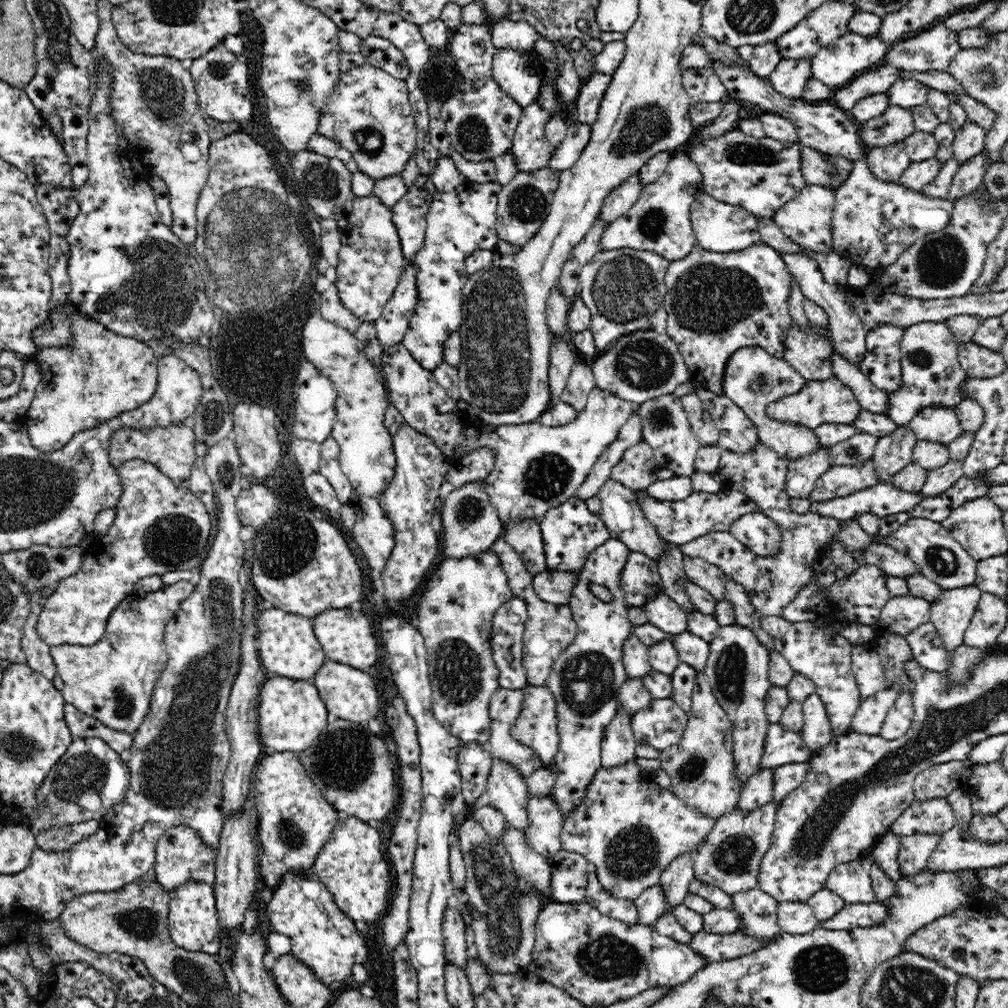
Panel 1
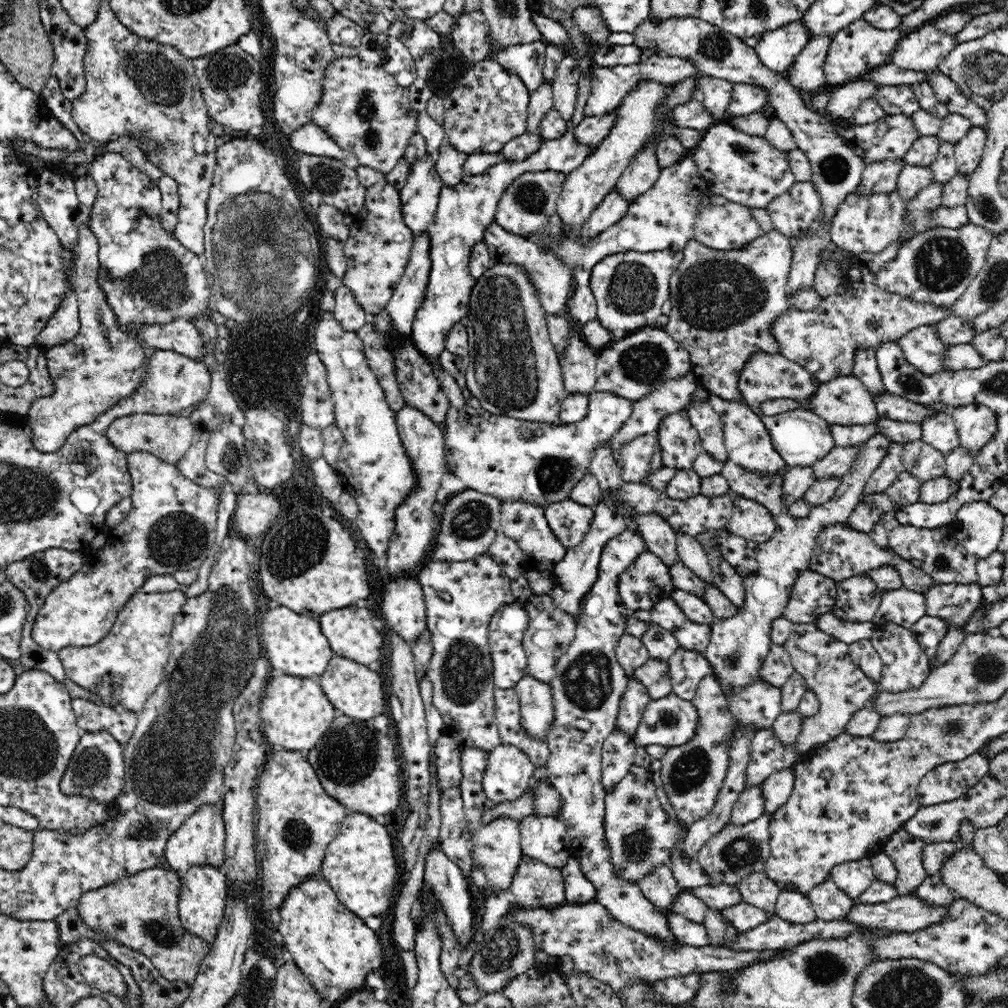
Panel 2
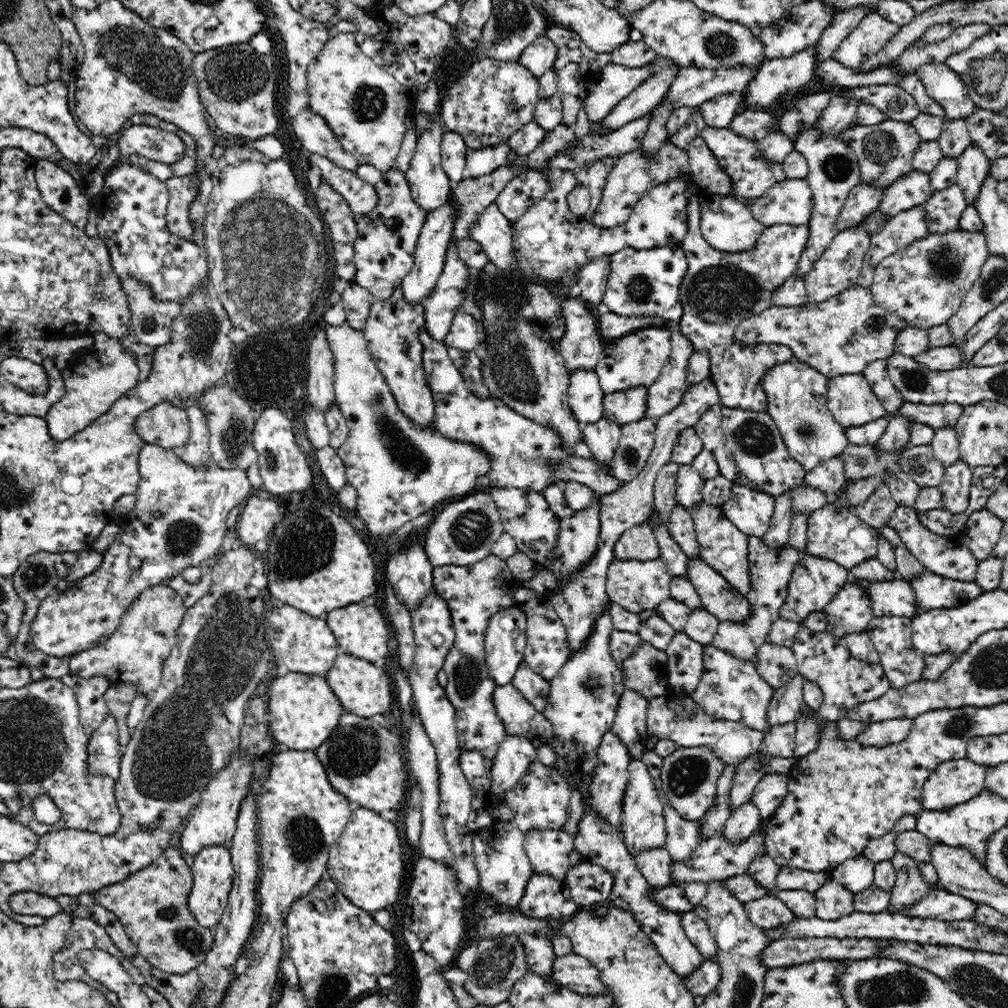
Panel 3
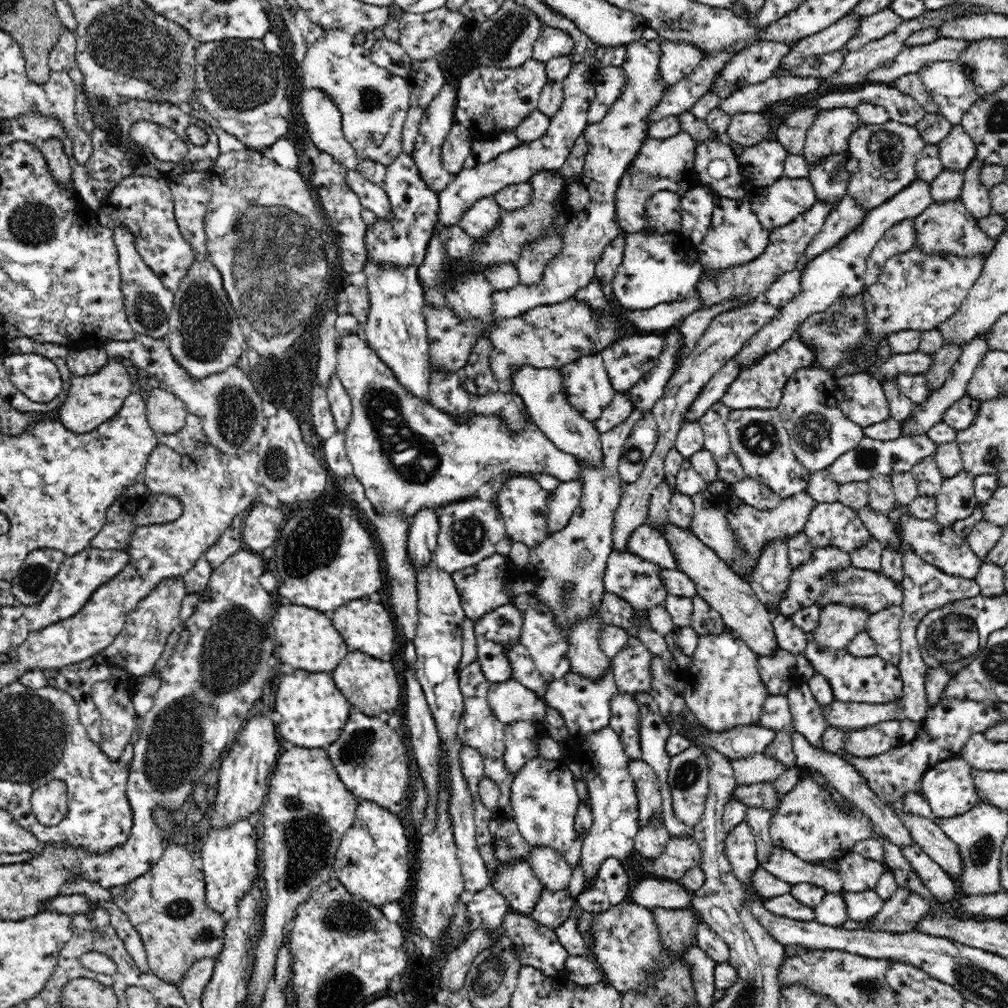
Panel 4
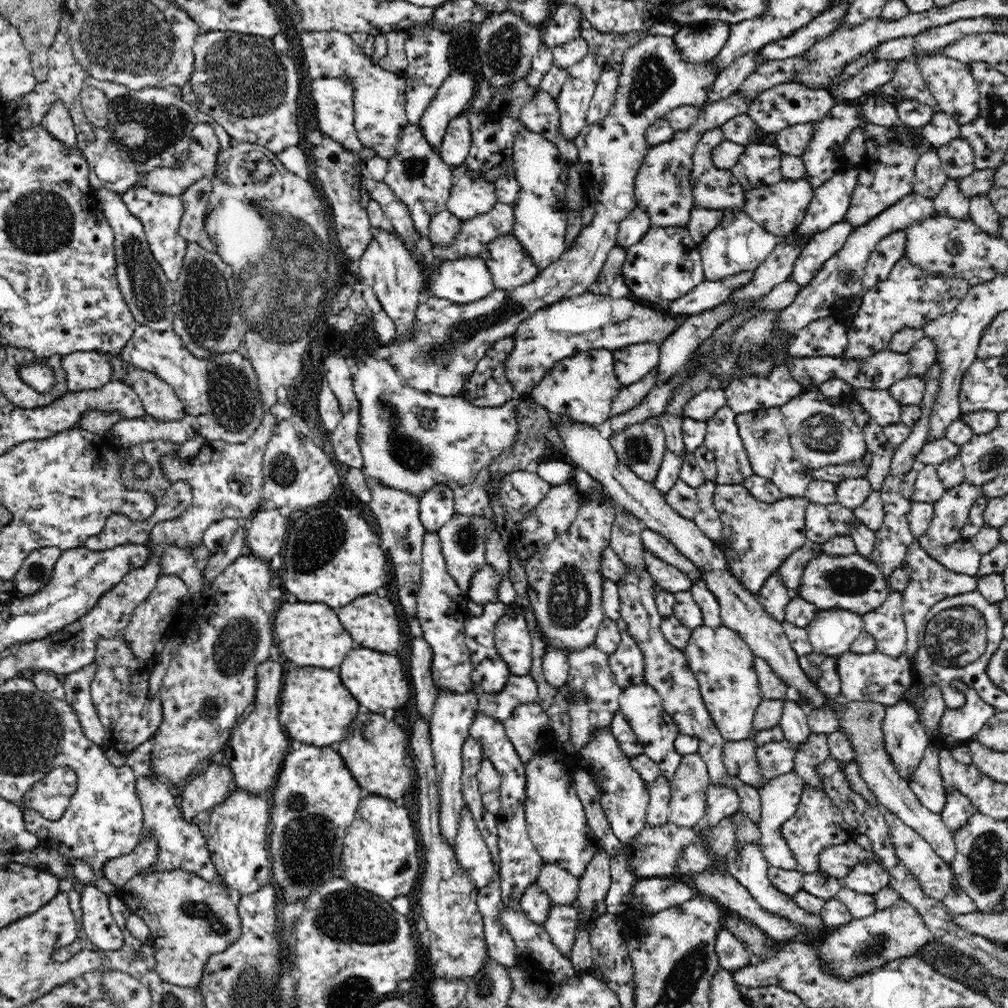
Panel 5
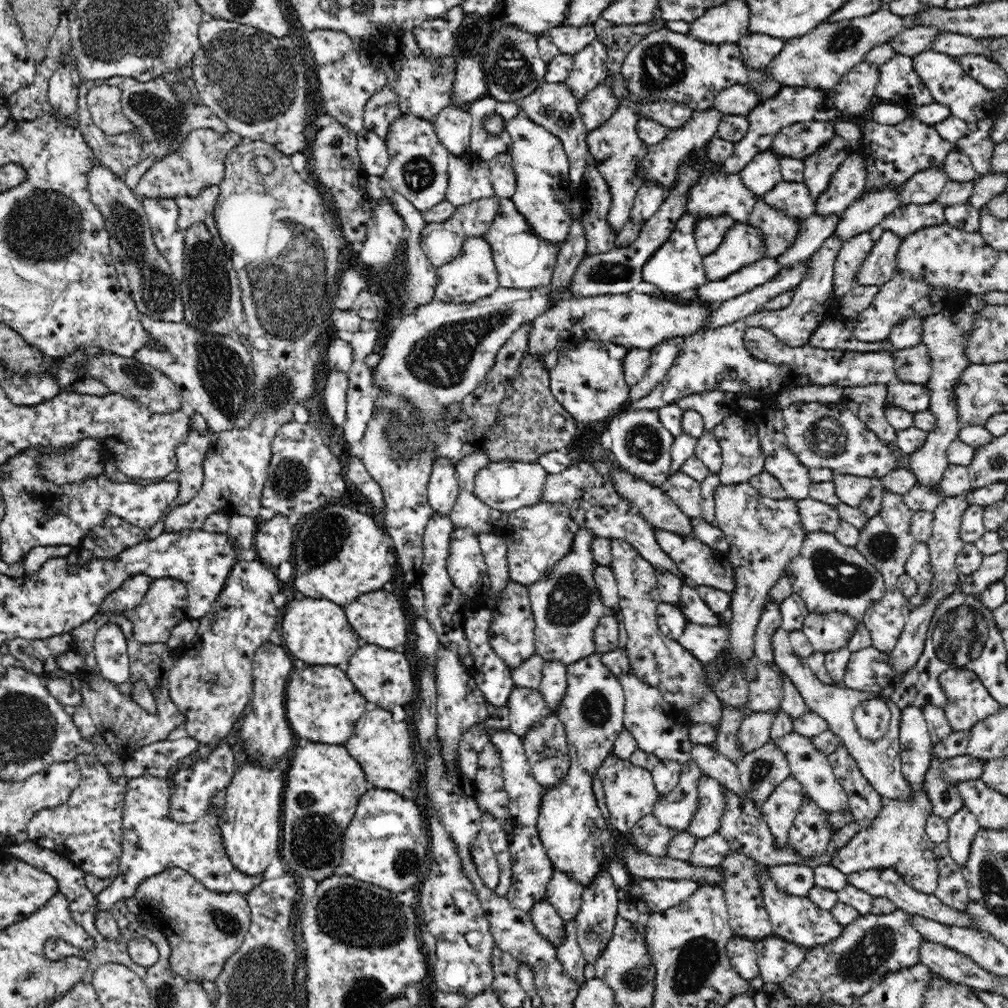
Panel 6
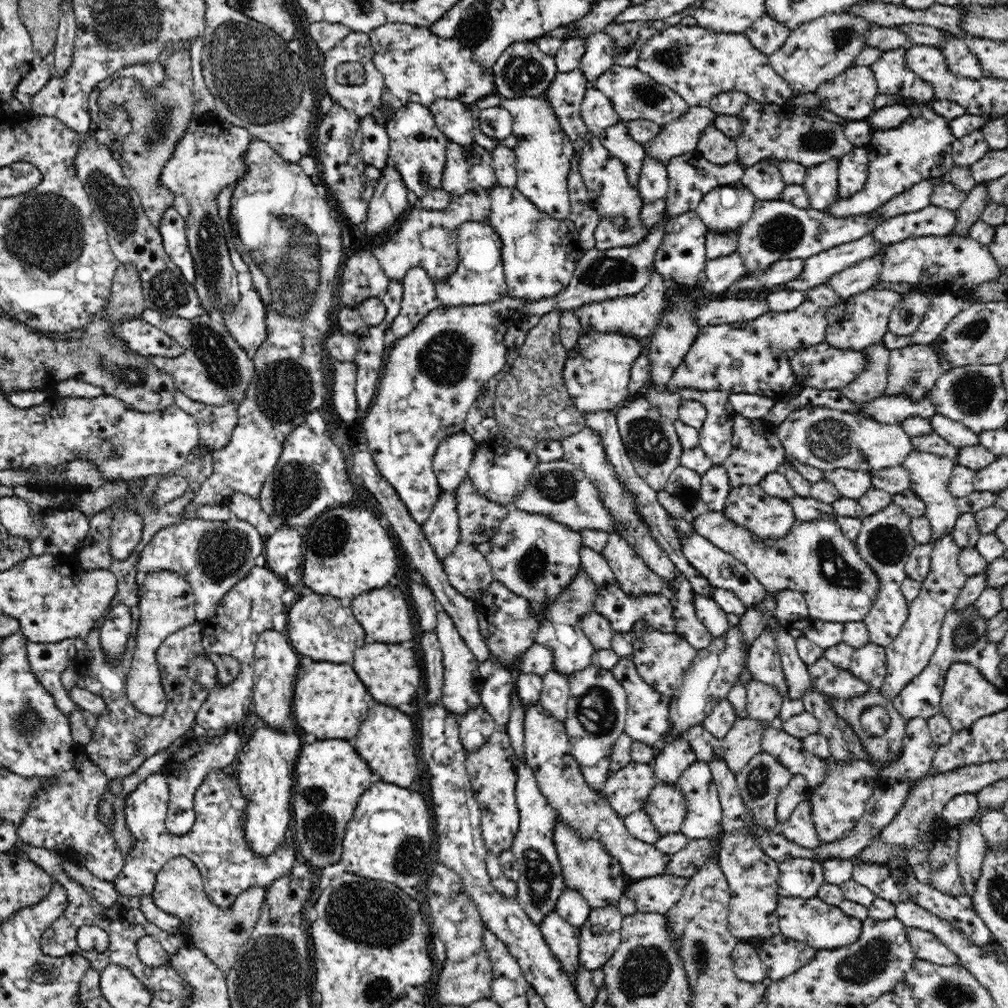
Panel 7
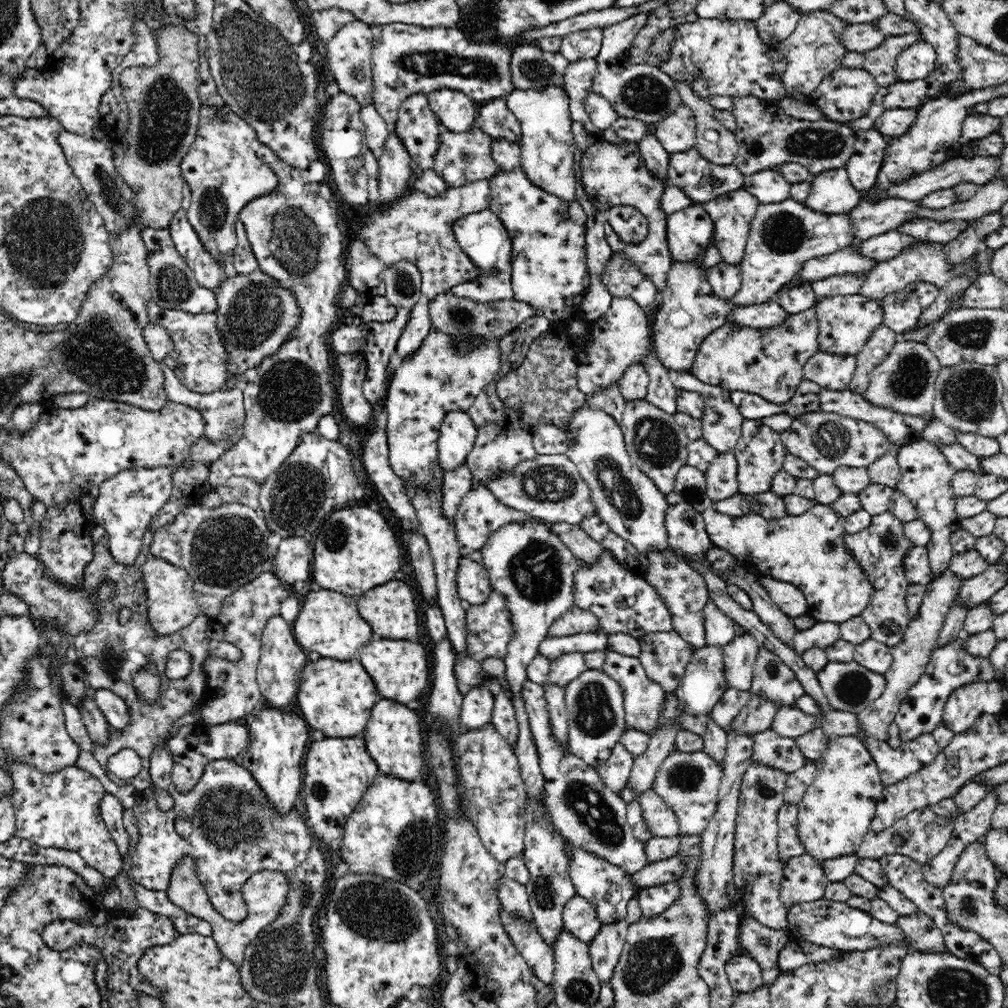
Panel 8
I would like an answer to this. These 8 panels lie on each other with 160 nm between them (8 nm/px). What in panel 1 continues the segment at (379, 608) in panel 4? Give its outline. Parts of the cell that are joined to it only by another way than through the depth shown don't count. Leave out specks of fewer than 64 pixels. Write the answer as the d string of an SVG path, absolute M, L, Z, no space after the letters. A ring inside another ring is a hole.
M350 608L328 609L313 618L313 631L328 660L336 660L360 670L368 669L378 660L378 640L370 620L360 611Z

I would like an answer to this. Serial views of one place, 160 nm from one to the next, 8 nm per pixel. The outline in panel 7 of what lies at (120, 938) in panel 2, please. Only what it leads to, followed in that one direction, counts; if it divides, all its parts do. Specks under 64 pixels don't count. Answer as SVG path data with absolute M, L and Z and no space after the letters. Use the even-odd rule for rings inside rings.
M176 856L168 860L156 875L156 882L151 892L154 904L164 912L177 916L190 932L188 941L200 948L200 951L216 965L220 971L227 974L234 968L238 960L238 952L252 935L260 909L267 893L266 886L250 886L241 892L234 902L224 909L208 898L203 884L203 878L196 865L185 856Z

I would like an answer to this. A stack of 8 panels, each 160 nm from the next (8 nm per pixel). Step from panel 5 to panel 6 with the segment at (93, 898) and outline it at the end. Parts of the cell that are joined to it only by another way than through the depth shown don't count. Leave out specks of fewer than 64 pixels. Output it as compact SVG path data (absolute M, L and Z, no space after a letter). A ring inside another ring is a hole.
M144 775L130 779L124 798L122 818L123 840L118 876L102 892L94 895L97 902L94 927L106 941L119 940L120 929L108 910L118 902L133 896L139 884L167 868L182 868L199 880L208 890L248 894L260 880L240 872L228 858L220 834L219 816L211 806L196 822L175 824L168 814L169 783L155 776Z

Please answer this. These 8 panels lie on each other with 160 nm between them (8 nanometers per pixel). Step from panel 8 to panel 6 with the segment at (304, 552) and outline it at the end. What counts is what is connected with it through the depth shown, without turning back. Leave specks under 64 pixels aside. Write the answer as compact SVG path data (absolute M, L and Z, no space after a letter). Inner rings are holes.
M280 514L266 522L259 521L253 546L257 558L273 569L281 562L292 562L296 529L286 516Z

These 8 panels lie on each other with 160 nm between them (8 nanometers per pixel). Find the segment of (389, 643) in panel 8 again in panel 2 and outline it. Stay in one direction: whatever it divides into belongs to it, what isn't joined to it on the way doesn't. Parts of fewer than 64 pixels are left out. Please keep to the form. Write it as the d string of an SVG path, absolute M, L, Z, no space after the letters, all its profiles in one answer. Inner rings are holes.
M338 656L330 659L326 670L317 678L324 694L340 714L360 721L371 721L375 716L384 714L386 708L386 692L378 671L370 670L354 660Z

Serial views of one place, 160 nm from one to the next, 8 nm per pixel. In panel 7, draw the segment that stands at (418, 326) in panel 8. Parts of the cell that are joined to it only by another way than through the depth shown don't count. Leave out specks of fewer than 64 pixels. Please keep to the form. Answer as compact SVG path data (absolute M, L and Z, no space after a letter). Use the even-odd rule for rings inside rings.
M415 266L407 270L401 280L403 297L400 303L400 312L392 321L392 332L396 337L406 336L428 314L442 307L443 302L437 297L434 289L434 280L426 269Z

